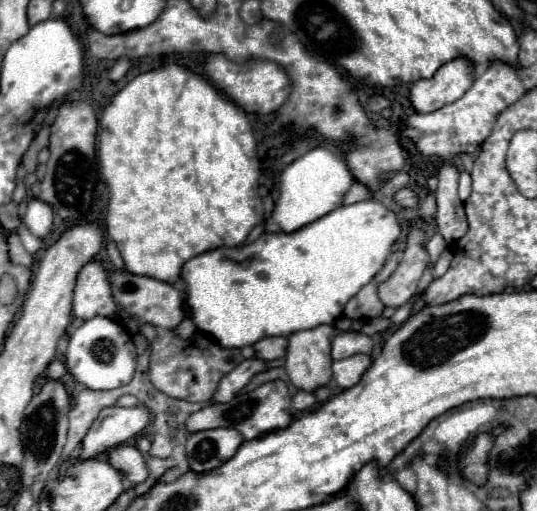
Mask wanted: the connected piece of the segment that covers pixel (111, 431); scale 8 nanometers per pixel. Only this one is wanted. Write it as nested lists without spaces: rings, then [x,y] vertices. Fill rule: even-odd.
[[[107,407],[99,413],[91,429],[87,431],[79,461],[93,459],[121,445],[123,441],[139,435],[149,423],[149,413],[145,407]]]

